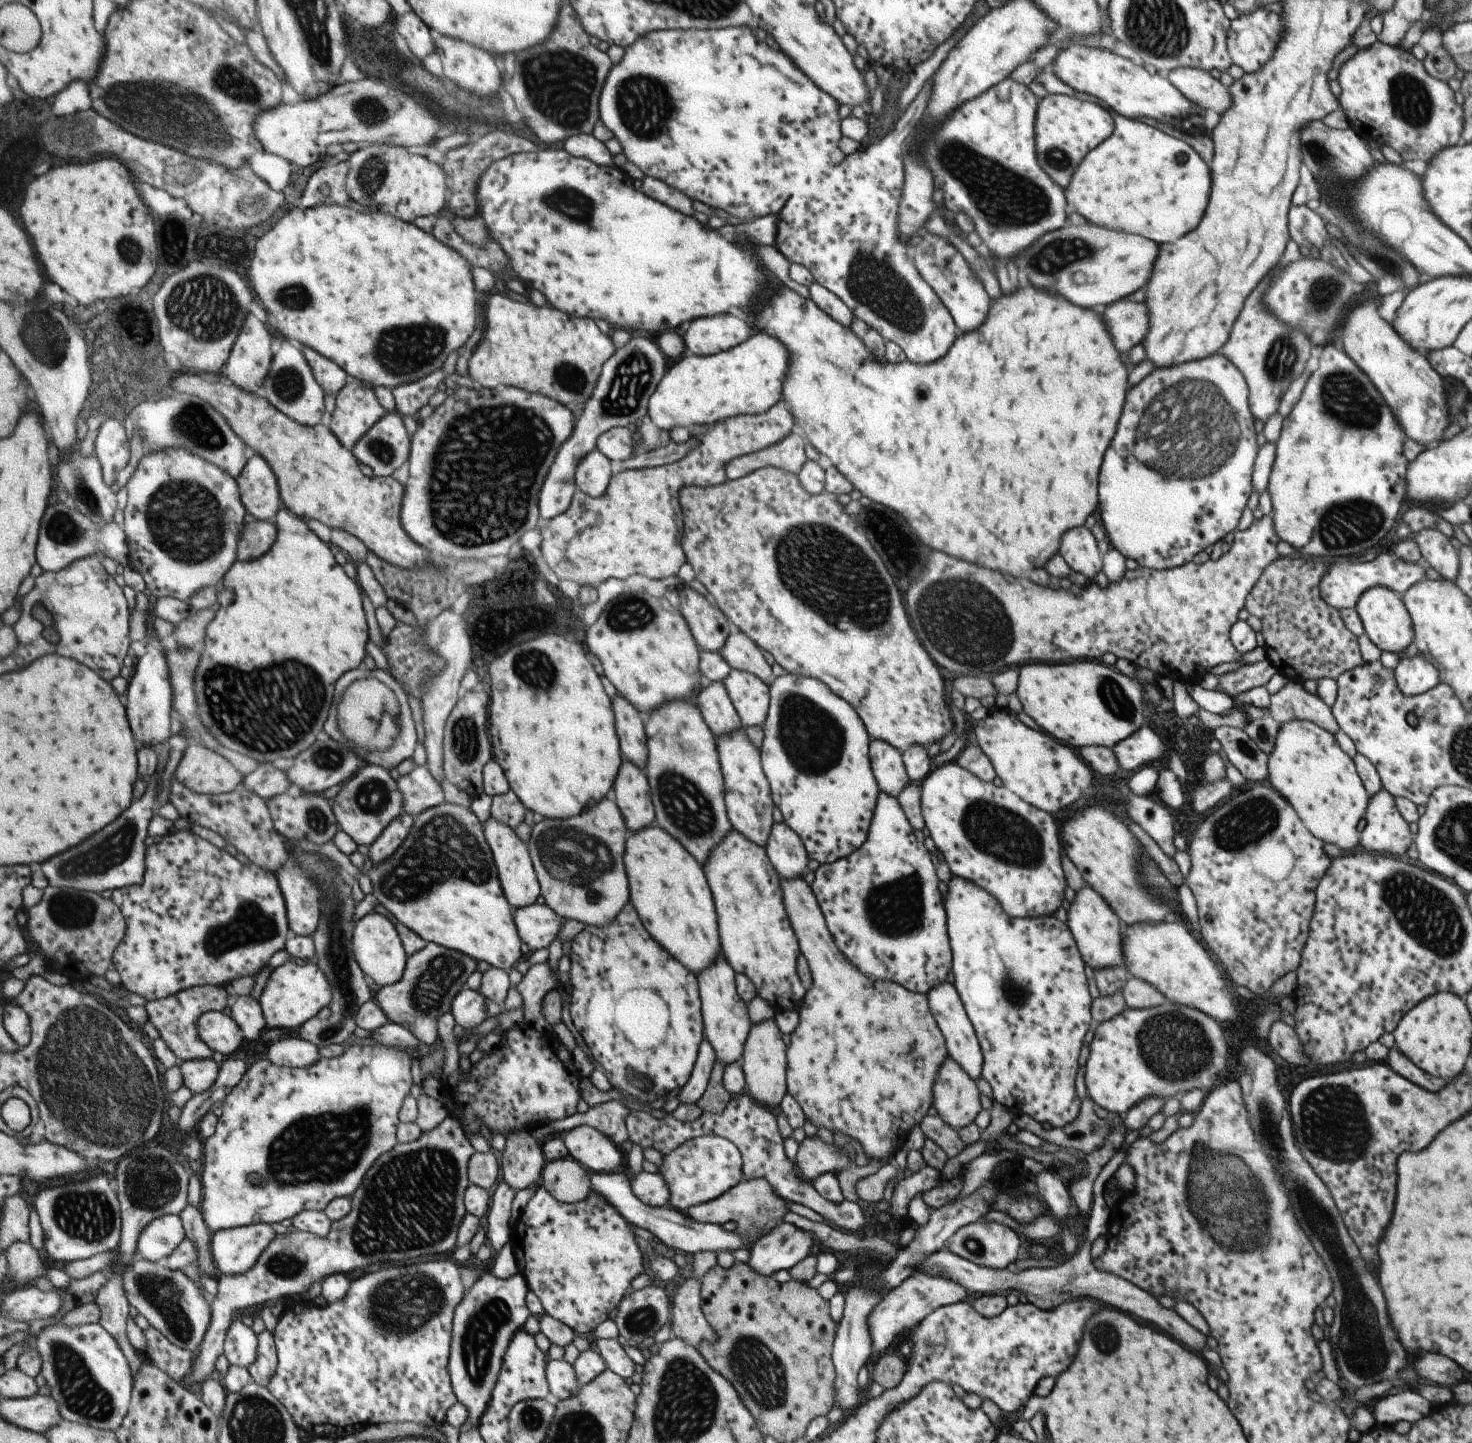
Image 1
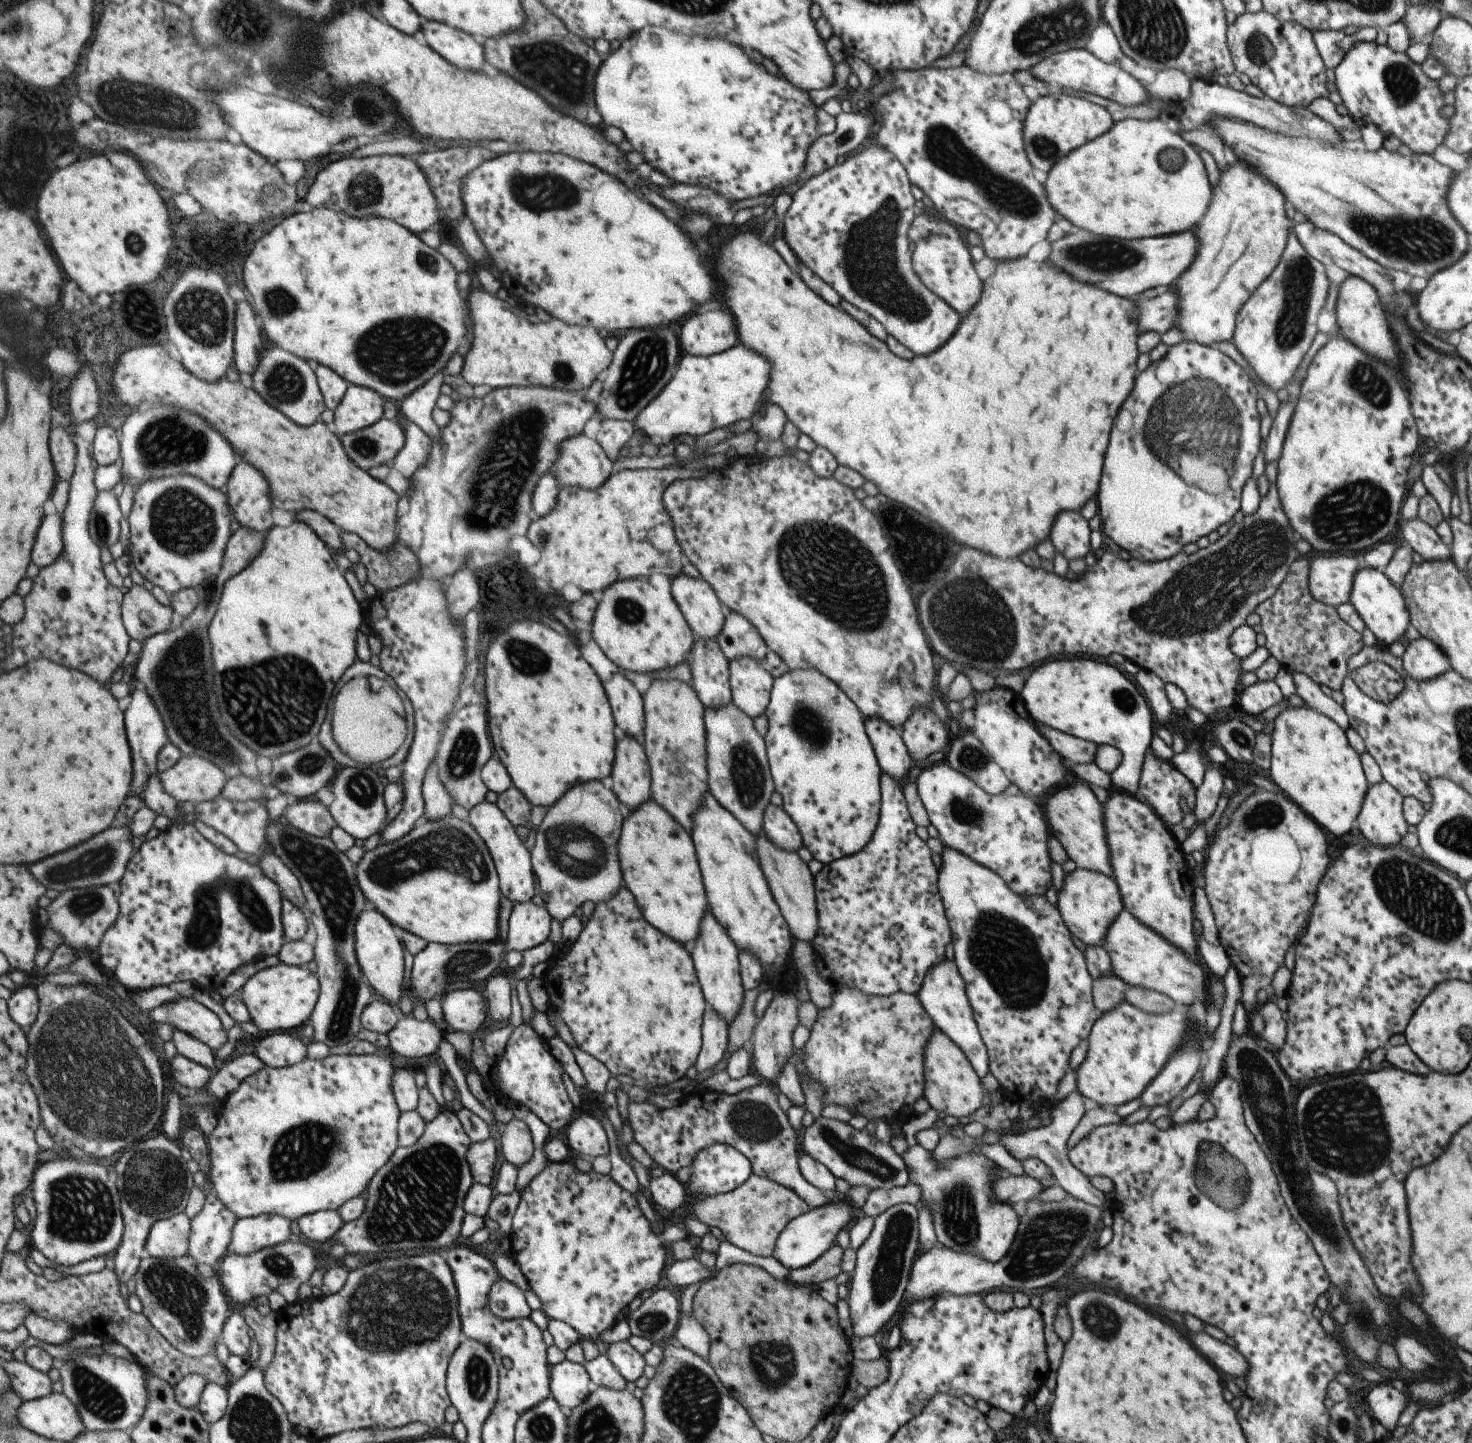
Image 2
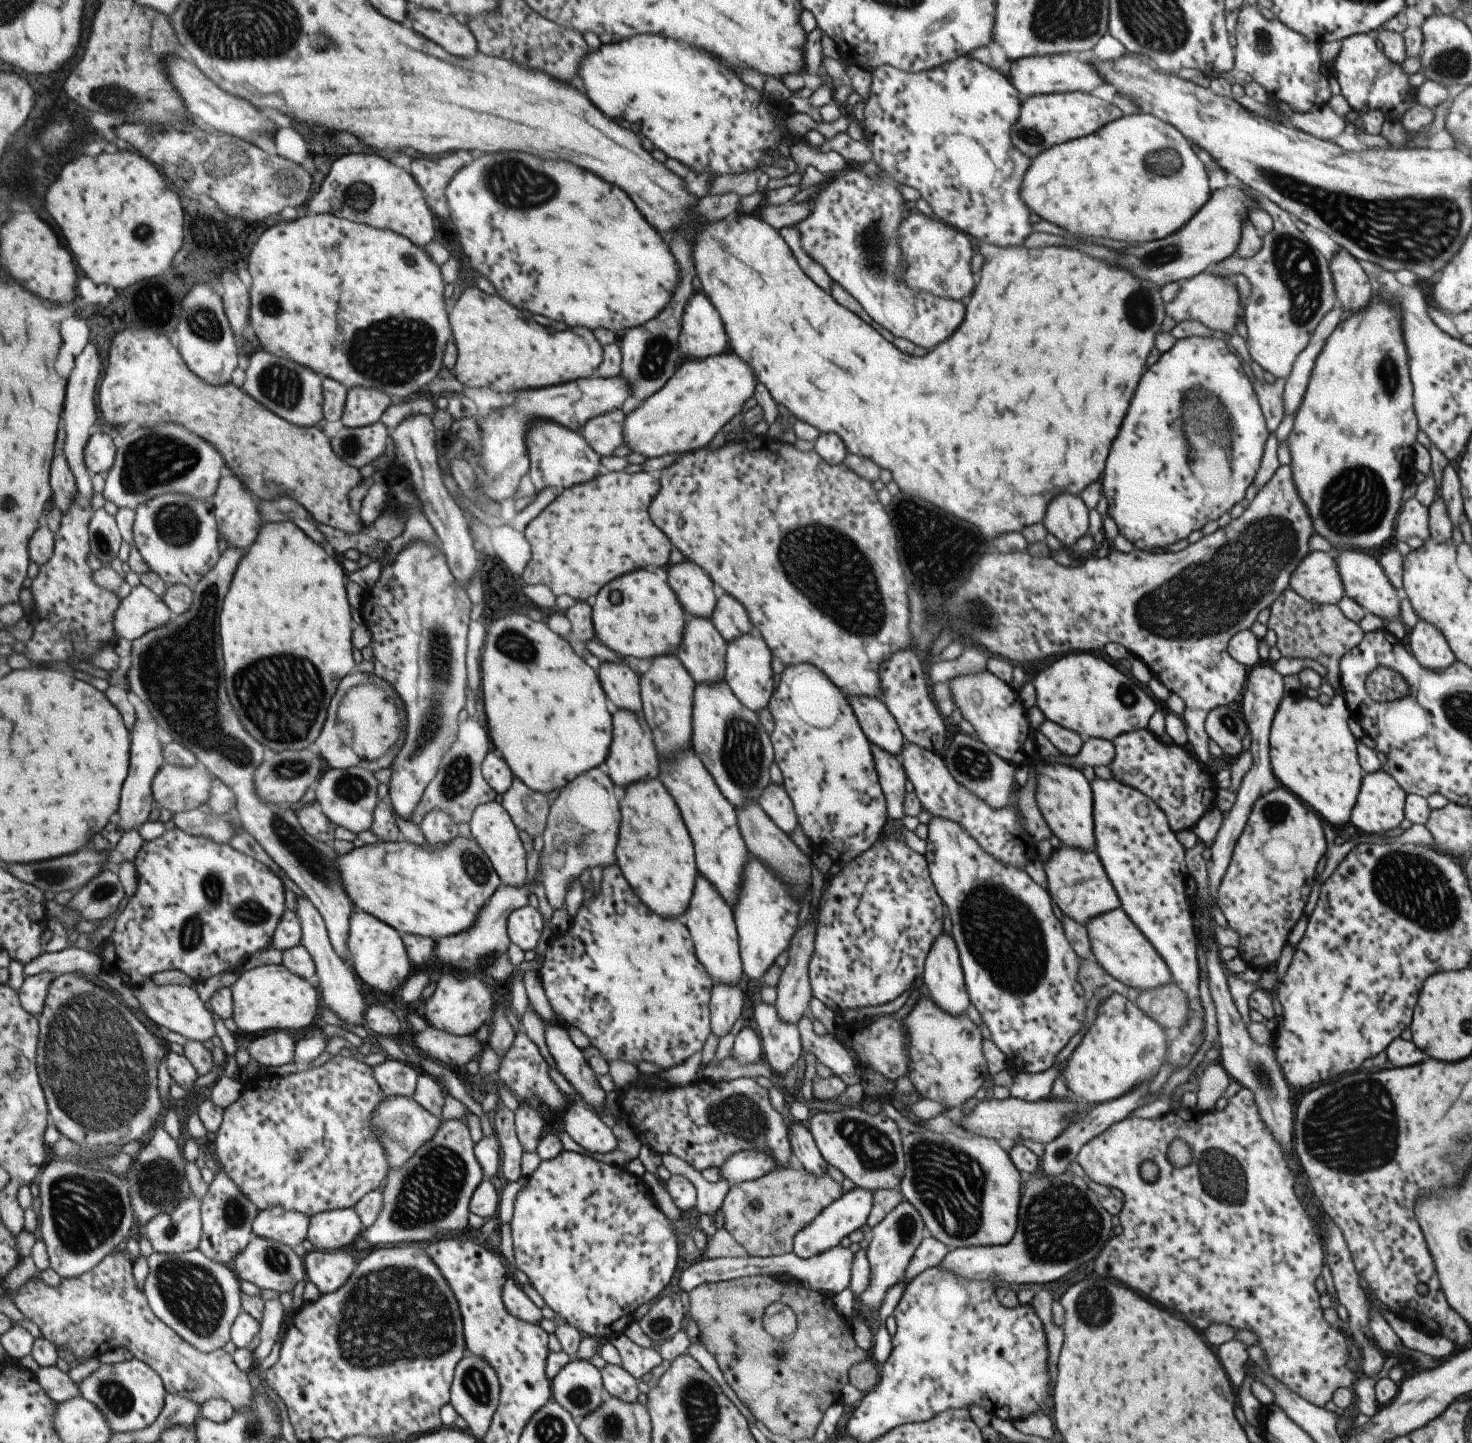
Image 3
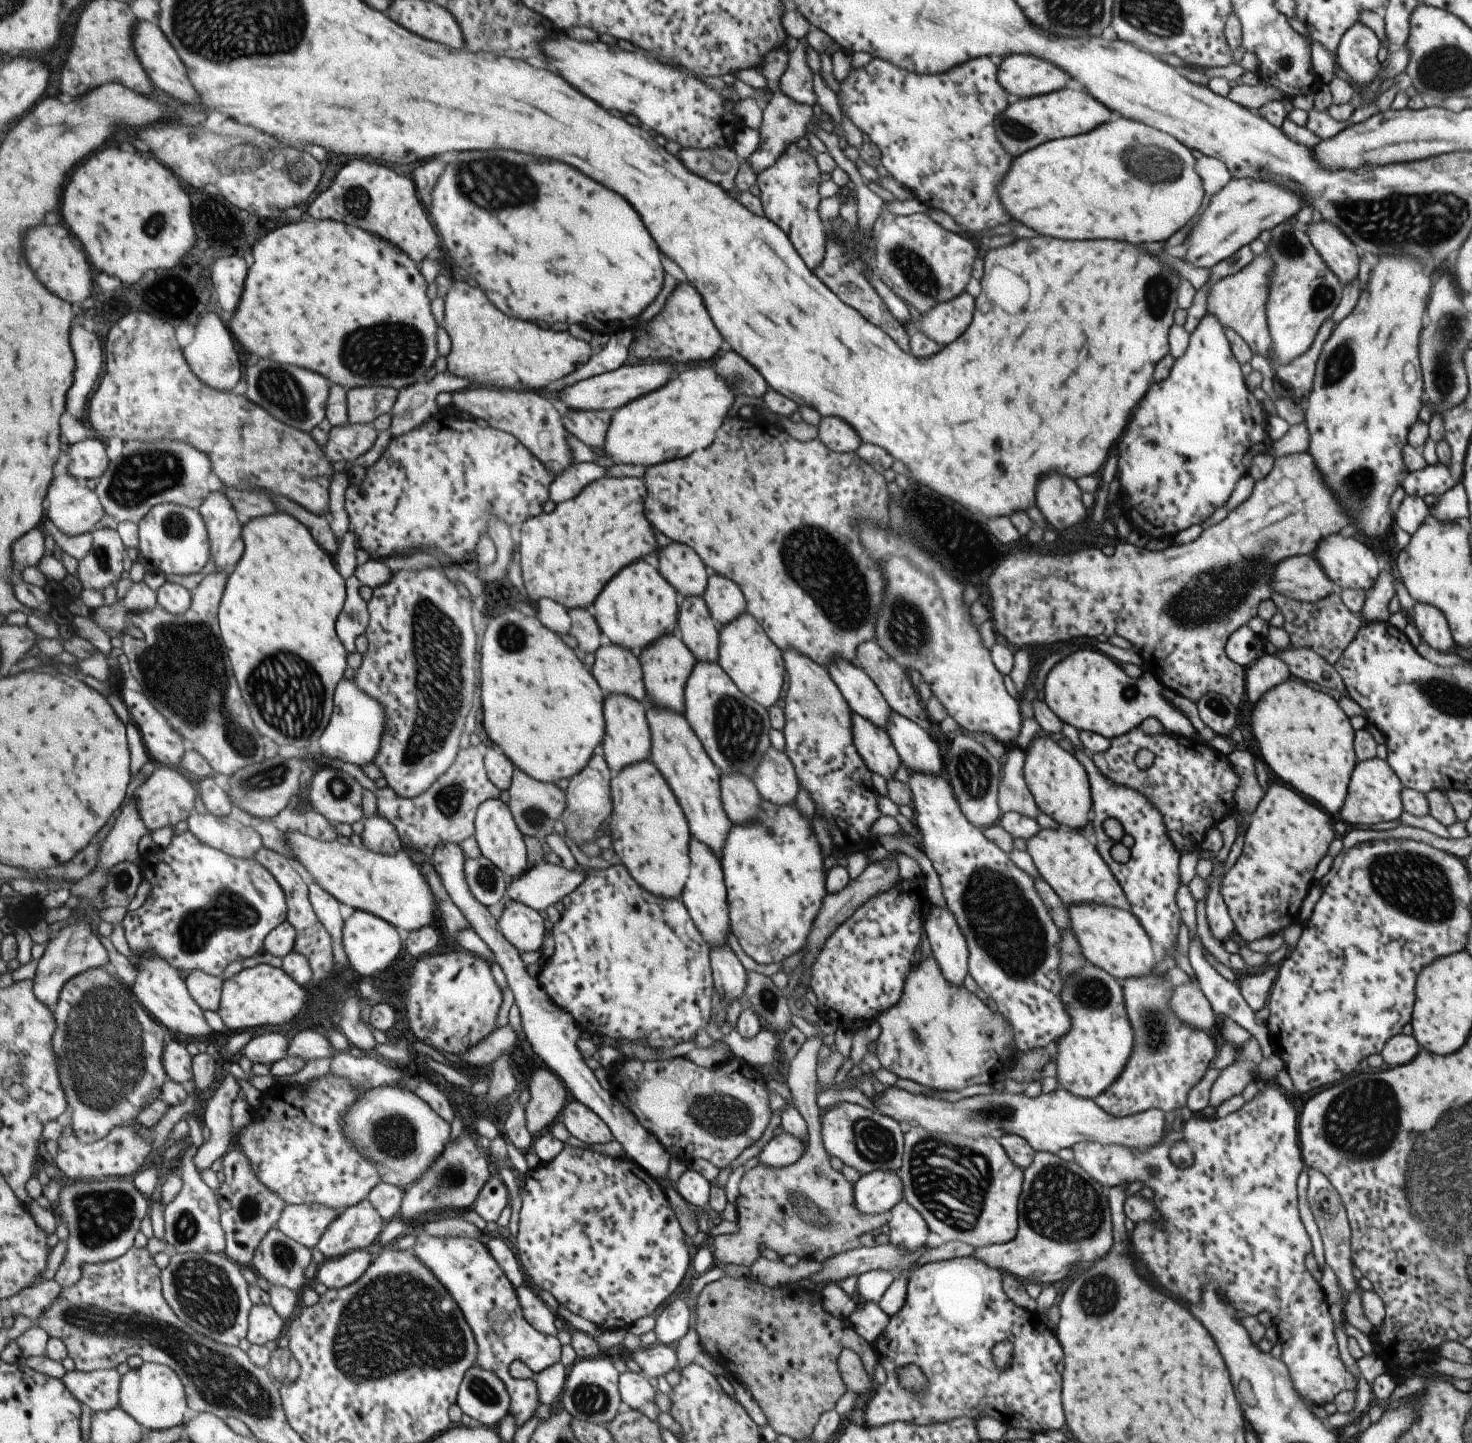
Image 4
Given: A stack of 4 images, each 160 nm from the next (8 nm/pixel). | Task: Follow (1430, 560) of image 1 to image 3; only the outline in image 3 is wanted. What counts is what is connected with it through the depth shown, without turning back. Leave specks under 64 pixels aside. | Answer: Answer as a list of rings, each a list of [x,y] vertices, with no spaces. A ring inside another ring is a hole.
[[[1414,497],[1403,501],[1395,520],[1393,536],[1397,541],[1425,542],[1430,537],[1428,508],[1421,506]]]

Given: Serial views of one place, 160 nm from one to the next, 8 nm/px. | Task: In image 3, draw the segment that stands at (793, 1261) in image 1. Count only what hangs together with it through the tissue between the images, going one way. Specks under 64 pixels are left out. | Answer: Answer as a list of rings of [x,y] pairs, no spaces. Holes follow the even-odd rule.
[[[854,1187],[853,1190],[843,1191],[837,1200],[831,1202],[829,1206],[825,1206],[825,1209],[821,1210],[816,1218],[813,1218],[805,1228],[793,1236],[792,1254],[795,1254],[799,1259],[807,1260],[829,1250],[829,1248],[833,1248],[833,1246],[837,1246],[843,1237],[847,1237],[866,1223],[871,1204],[873,1204],[871,1194],[871,1191],[857,1187]]]

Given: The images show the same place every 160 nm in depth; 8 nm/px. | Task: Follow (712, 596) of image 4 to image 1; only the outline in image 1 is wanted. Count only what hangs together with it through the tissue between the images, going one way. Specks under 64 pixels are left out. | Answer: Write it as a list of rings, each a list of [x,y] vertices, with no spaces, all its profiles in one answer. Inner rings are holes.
[[[731,629],[718,653],[731,669],[750,672],[765,684],[770,684],[773,675],[770,666],[763,659],[761,650],[739,630]]]

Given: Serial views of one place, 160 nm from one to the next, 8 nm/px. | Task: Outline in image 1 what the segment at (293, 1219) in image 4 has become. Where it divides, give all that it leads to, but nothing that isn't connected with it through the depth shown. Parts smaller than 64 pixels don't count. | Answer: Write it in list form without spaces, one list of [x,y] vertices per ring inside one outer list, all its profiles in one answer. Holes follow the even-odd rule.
[[[267,1223],[233,1227],[213,1234],[212,1253],[214,1254],[219,1274],[240,1275],[253,1269],[259,1257],[262,1256],[266,1248],[269,1248],[269,1245],[275,1240],[277,1235],[275,1228]]]

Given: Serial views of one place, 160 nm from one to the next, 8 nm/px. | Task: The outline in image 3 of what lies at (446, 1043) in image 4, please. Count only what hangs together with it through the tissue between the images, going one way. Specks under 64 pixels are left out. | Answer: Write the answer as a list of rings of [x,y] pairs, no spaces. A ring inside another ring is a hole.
[[[447,971],[437,984],[435,994],[426,1000],[424,1007],[424,1020],[428,1025],[454,1036],[465,1037],[475,1034],[483,1024],[493,1019],[496,1008],[493,1002],[493,992],[479,977]]]

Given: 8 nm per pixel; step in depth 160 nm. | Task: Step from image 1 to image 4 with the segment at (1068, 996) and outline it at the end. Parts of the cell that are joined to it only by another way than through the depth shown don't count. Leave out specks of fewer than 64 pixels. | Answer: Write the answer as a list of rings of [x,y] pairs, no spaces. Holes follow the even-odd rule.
[[[909,767],[906,768],[907,771],[907,782],[906,785],[911,791],[911,808],[913,809],[913,824],[918,827],[923,838],[923,849],[922,852],[927,856],[933,866],[937,876],[940,880],[940,886],[942,890],[942,895],[945,900],[946,907],[952,912],[955,917],[957,926],[963,935],[966,942],[966,947],[968,950],[968,972],[971,978],[975,981],[976,986],[981,988],[993,1002],[995,1002],[995,1010],[1004,1018],[1008,1025],[1011,1025],[1013,1040],[1015,1041],[1016,1048],[1019,1050],[1019,1054],[1031,1049],[1042,1049],[1043,1047],[1052,1051],[1054,1049],[1053,1044],[1062,1034],[1065,1034],[1067,1030],[1070,1029],[1070,1018],[1065,1012],[1062,1002],[1060,1001],[1061,985],[1063,982],[1063,977],[1059,974],[1058,964],[1058,942],[1060,939],[1060,934],[1058,933],[1058,928],[1054,925],[1051,920],[1050,914],[1047,909],[1043,906],[1039,895],[1035,892],[1032,878],[1027,875],[1021,869],[1017,868],[1013,862],[1008,858],[1008,856],[995,846],[992,842],[989,842],[982,833],[982,829],[976,829],[959,810],[957,801],[955,800],[954,794],[952,793],[952,788],[950,784],[945,781],[938,774],[924,773],[919,771],[914,771]]]

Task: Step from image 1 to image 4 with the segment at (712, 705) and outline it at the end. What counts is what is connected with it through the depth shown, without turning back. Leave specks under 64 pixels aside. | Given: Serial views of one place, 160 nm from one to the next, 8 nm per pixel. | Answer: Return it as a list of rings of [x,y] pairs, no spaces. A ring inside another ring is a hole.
[[[683,597],[678,627],[677,635],[697,661],[716,662],[719,625],[711,618],[702,597]]]

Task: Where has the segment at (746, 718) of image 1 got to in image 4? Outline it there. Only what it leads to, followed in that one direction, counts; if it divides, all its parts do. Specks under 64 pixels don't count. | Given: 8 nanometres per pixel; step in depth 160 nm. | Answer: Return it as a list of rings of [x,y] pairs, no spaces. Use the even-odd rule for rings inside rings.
[[[745,612],[719,626],[716,663],[741,693],[764,709],[777,702],[785,672],[782,652],[771,642],[751,614]]]

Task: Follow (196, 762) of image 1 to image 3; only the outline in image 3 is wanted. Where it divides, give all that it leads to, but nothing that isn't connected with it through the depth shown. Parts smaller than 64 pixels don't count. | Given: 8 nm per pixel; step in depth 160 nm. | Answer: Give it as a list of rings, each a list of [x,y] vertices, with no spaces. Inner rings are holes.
[[[165,763],[154,781],[156,805],[165,815],[196,810],[209,802],[214,775],[202,764],[173,766]]]

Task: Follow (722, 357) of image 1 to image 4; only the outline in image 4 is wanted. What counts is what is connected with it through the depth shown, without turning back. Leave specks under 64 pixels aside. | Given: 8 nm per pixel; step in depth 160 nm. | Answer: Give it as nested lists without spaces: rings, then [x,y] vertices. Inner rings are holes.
[[[693,368],[677,372],[663,390],[655,390],[655,394],[647,393],[645,397],[631,401],[614,411],[609,433],[606,436],[606,445],[603,450],[605,456],[615,464],[641,464],[641,466],[656,465],[663,461],[689,456],[697,449],[706,449],[713,440],[715,430],[721,424],[723,417],[737,394],[734,388],[725,383],[711,368]]]

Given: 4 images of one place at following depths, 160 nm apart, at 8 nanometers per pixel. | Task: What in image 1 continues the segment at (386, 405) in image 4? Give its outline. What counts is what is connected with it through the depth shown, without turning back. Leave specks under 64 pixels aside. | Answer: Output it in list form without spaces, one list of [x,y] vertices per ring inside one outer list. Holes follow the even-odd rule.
[[[351,378],[337,396],[336,407],[327,422],[339,440],[353,450],[388,413],[377,400],[374,387]]]

